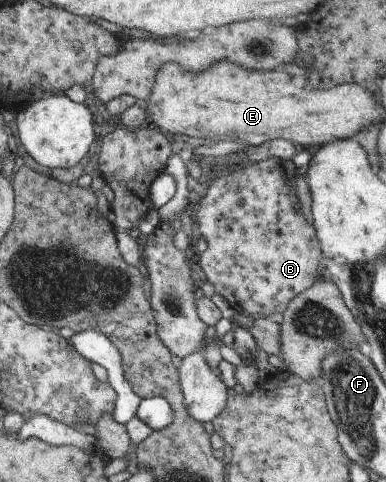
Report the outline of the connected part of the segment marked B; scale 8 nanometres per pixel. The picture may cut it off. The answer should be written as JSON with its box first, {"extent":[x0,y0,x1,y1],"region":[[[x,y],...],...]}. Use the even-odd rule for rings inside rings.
{"extent":[197,157,328,317],"region":[[[272,157],[272,159],[264,159],[264,161],[254,163],[247,158],[243,160],[239,166],[233,169],[227,168],[230,172],[229,175],[215,179],[207,190],[206,195],[201,198],[198,203],[197,224],[200,232],[207,241],[208,247],[204,253],[199,253],[197,262],[205,275],[209,277],[208,280],[213,285],[215,291],[221,294],[234,310],[245,311],[246,313],[250,313],[250,315],[258,313],[258,315],[268,317],[272,315],[272,313],[284,313],[286,308],[289,307],[290,301],[297,298],[302,292],[310,289],[312,285],[316,285],[316,281],[318,281],[320,277],[324,277],[324,275],[328,276],[323,251],[317,239],[315,225],[312,225],[312,223],[304,217],[304,213],[300,213],[300,201],[298,201],[298,197],[294,195],[294,189],[286,183],[282,160],[283,159]]]}

